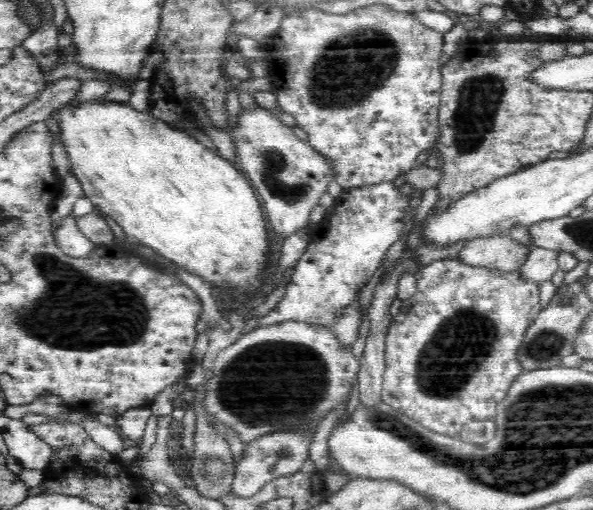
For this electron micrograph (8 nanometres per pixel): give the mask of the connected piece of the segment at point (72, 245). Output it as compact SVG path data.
M72 213L61 219L56 231L52 235L57 246L66 254L72 256L86 256L96 246L91 239L88 239L76 224L76 218Z

